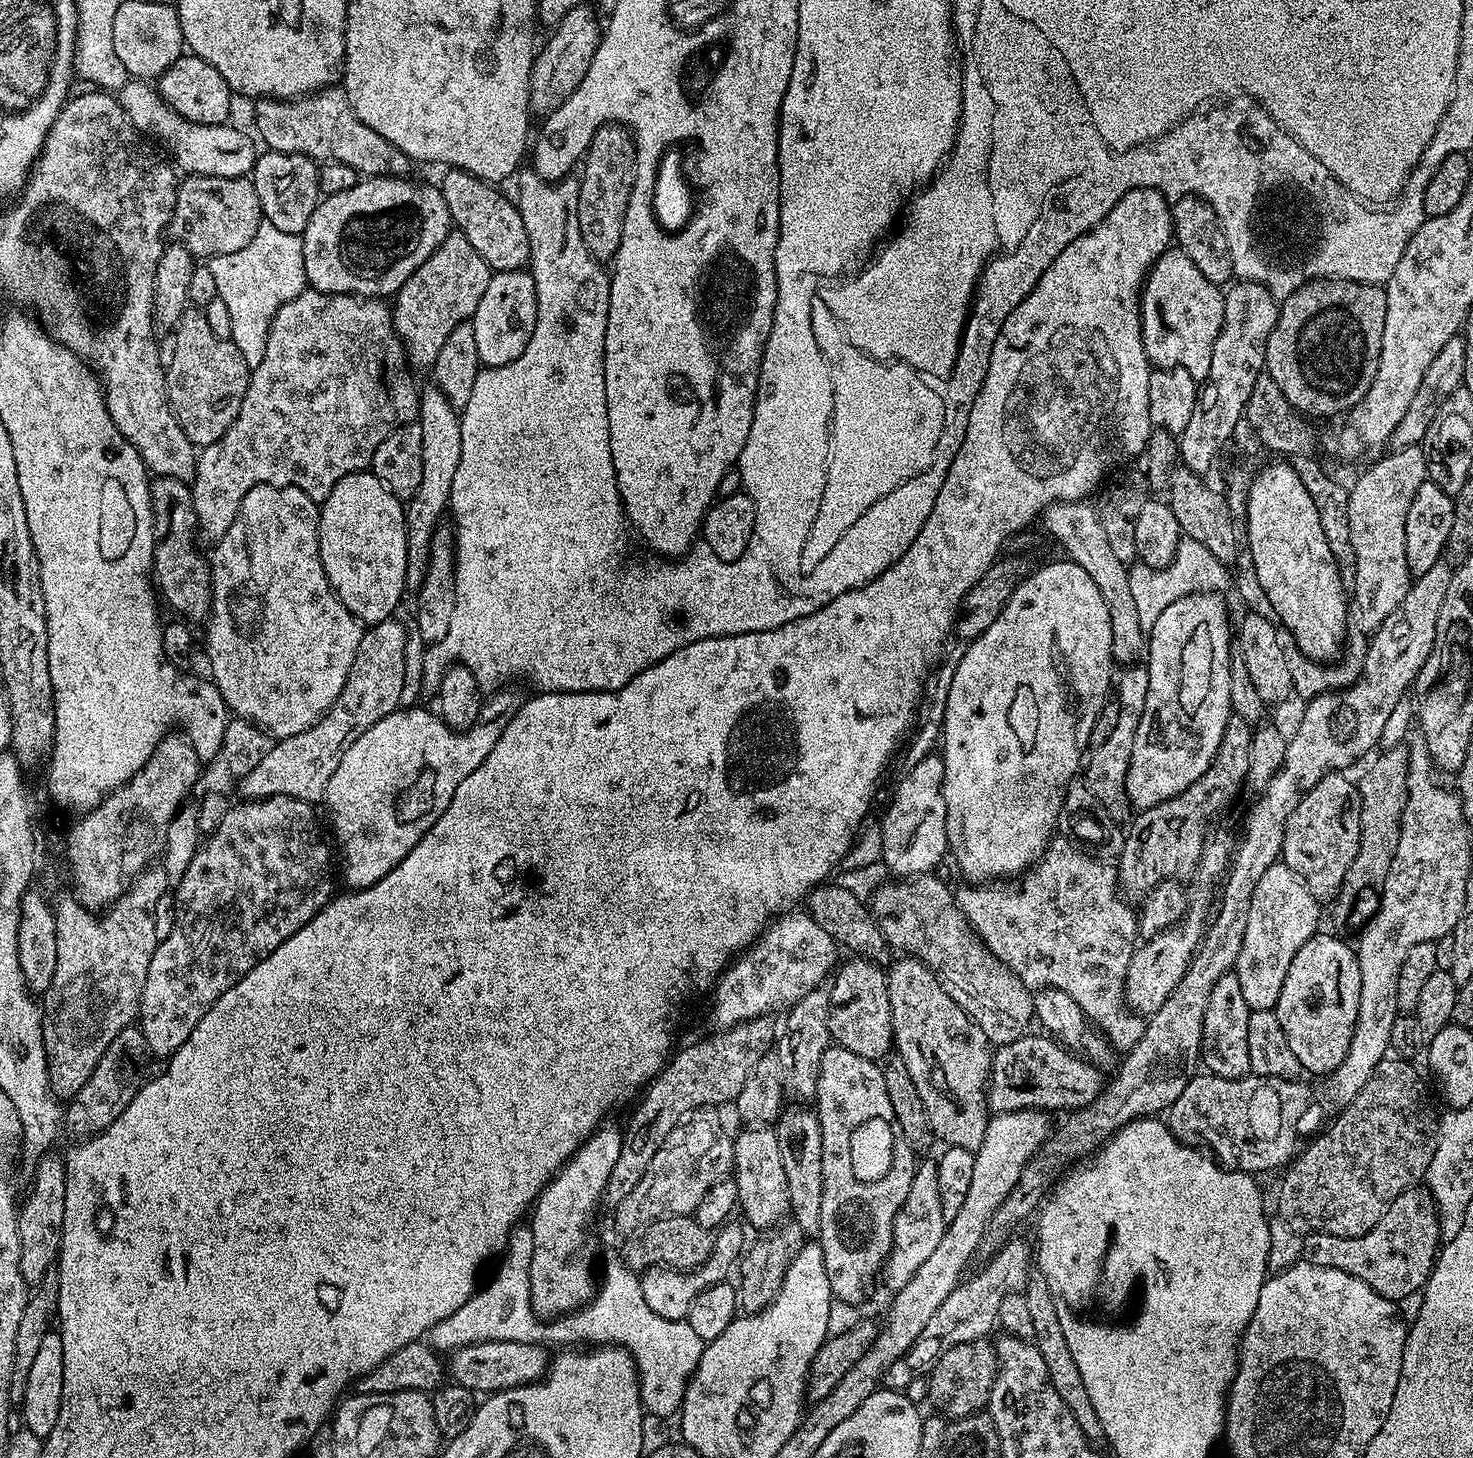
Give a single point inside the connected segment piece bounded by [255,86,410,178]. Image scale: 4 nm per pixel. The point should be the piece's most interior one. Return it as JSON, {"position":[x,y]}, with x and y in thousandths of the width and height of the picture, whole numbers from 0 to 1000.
{"position":[219,86]}

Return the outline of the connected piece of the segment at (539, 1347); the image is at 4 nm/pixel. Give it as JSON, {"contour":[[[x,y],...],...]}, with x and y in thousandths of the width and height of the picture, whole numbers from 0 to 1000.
{"contour":[[[333,919],[325,920],[316,925],[310,925],[306,928],[303,938],[307,940],[306,946],[310,949],[316,951],[324,956],[343,955],[352,951],[363,949],[369,947],[373,938],[373,925],[368,922],[360,920],[346,920],[346,919]]]}

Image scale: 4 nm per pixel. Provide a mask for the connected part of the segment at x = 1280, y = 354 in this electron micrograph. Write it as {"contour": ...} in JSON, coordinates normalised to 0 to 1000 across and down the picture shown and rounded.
{"contour":[[[890,192],[889,195],[880,198],[878,202],[872,204],[868,209],[868,213],[869,215],[866,219],[865,226],[862,226],[862,232],[859,235],[859,246],[858,246],[859,256],[868,263],[868,267],[870,267],[870,270],[872,271],[880,283],[886,286],[907,285],[909,286],[910,284],[914,284],[919,278],[925,276],[925,273],[927,273],[927,267],[930,267],[930,265],[934,259],[936,246],[938,240],[938,229],[941,224],[941,202],[940,198],[936,195],[925,195],[919,192]]]}

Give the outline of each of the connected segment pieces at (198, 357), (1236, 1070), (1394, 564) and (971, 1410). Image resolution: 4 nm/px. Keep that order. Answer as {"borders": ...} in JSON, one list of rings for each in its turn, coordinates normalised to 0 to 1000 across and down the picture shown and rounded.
{"borders":[[[[128,210],[125,212],[124,218],[118,226],[119,230],[117,248],[113,250],[114,278],[131,306],[145,305],[153,298],[159,287],[162,287],[164,273],[168,267],[170,254],[157,233],[148,232],[148,229],[143,226],[143,221],[140,221],[135,211]]],[[[838,666],[830,668],[827,674],[824,674],[824,679],[821,679],[821,687],[816,701],[815,727],[822,737],[840,741],[849,736],[849,723],[846,720],[846,706],[849,706],[849,695]]],[[[964,305],[960,306],[955,306],[954,307],[948,307],[943,309],[943,313],[940,313],[938,316],[932,315],[929,322],[924,325],[921,329],[921,333],[917,333],[915,338],[915,352],[916,353],[916,374],[919,377],[919,385],[917,389],[921,392],[919,394],[918,398],[916,395],[916,414],[919,418],[919,425],[927,431],[929,435],[931,435],[936,431],[938,427],[941,427],[941,424],[944,424],[944,421],[946,421],[946,418],[949,418],[949,416],[952,413],[952,410],[955,410],[955,405],[957,405],[959,395],[955,388],[955,353],[957,350],[957,344],[960,344],[960,339],[963,337],[963,333],[965,333],[965,331],[969,329],[969,323],[968,322],[968,314],[967,313],[967,309]]],[[[673,918],[662,919],[660,922],[648,923],[637,931],[633,943],[629,944],[630,957],[633,963],[644,973],[651,973],[665,969],[670,964],[672,953],[676,947],[676,925]]]]}

